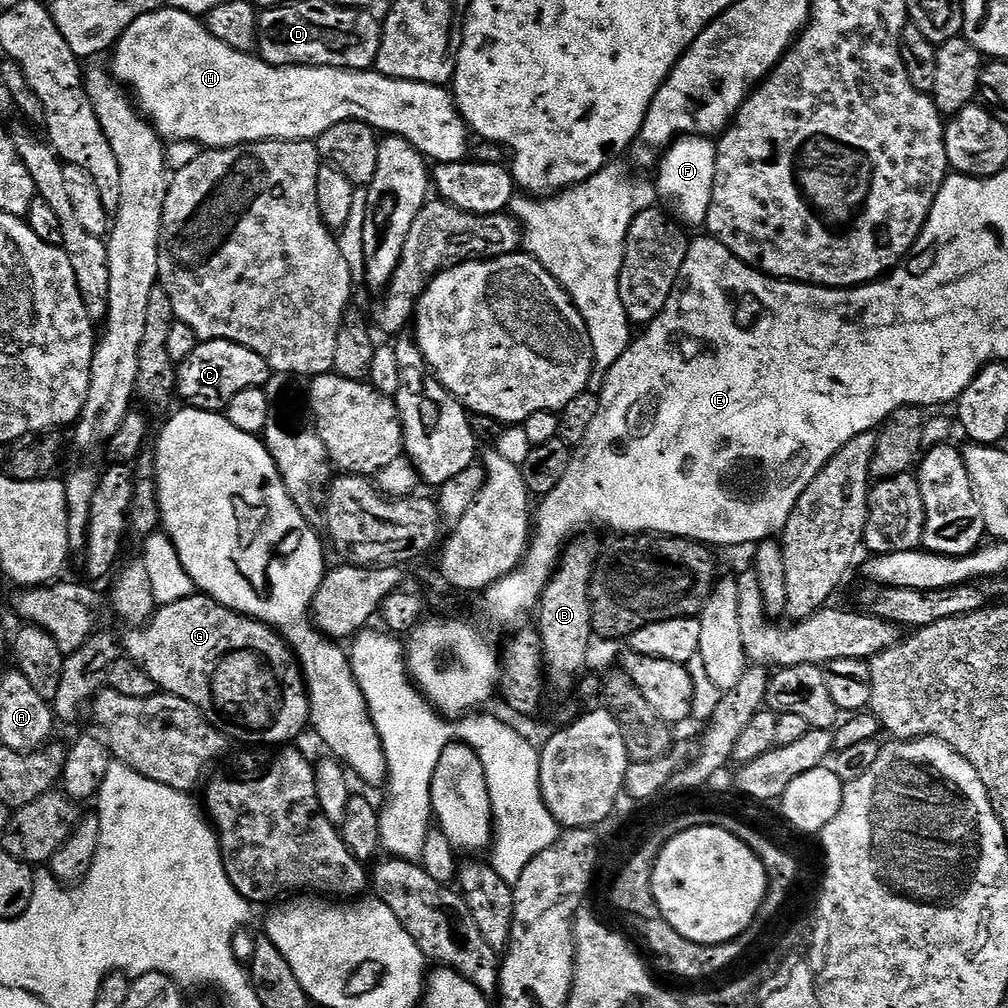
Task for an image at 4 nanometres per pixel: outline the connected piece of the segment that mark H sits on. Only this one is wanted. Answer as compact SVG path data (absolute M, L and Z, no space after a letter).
M171 6L159 8L134 21L111 49L111 56L110 72L116 83L130 92L132 88L135 107L150 121L157 137L165 141L189 140L192 144L204 144L200 146L208 150L257 144L263 140L315 141L317 136L330 130L330 126L357 120L377 133L402 137L417 148L421 156L434 160L432 162L437 165L458 163L469 155L470 130L457 112L451 95L441 85L395 80L381 76L375 70L307 66L275 68L255 55L235 52L218 42L192 13Z

